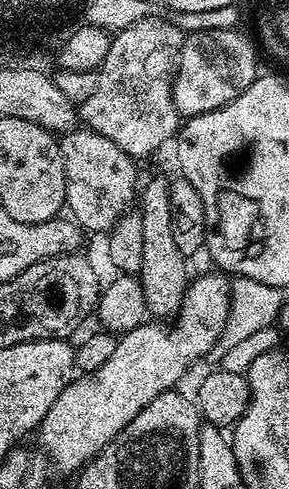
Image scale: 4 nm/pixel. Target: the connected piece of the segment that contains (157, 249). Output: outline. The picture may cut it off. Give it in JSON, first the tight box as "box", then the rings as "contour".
{"box":[140,179,188,317],"contour":[[[154,179],[143,186],[140,191],[140,226],[144,233],[144,257],[140,280],[144,291],[149,314],[154,317],[173,317],[178,314],[184,301],[184,293],[188,286],[186,263],[188,256],[176,249],[176,216],[170,207],[170,183],[167,180]]]}

